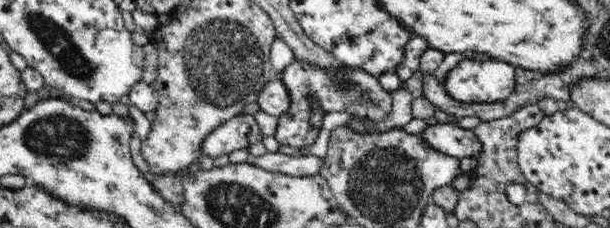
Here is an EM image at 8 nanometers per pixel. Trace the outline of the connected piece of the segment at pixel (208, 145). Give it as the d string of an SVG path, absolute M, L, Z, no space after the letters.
M238 114L214 128L202 142L202 155L214 159L235 150L248 149L262 138L252 114Z

